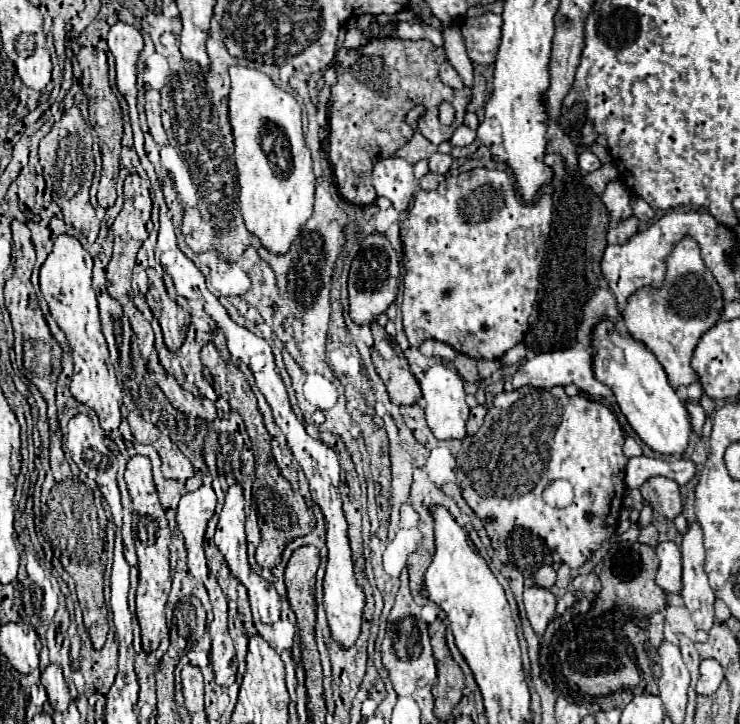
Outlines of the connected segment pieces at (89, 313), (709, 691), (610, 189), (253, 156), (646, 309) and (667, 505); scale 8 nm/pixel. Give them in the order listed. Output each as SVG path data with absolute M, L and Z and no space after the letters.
M68 234L58 236L52 252L48 254L46 262L40 268L40 290L44 300L48 302L52 318L66 334L72 348L74 374L70 382L70 394L98 414L102 430L112 432L118 430L120 426L122 388L116 380L114 366L108 356L108 346L100 330L98 302L90 286L90 278L92 278L92 256L82 248L82 244L76 238Z
M704 658L700 662L700 678L696 684L696 692L702 696L712 696L722 680L724 680L724 670L720 662L712 658Z
M616 178L606 184L606 190L602 192L602 200L610 212L612 222L620 222L632 216L630 208L630 190Z
M232 66L230 78L230 124L236 138L240 210L248 232L272 254L284 254L312 216L314 206L314 172L302 136L300 106L292 94L274 86L260 70Z
M686 236L680 240L666 260L666 276L662 286L638 288L626 302L622 312L628 334L642 342L662 364L668 380L674 388L688 386L698 380L698 374L690 366L694 348L704 332L718 324L724 310L724 294L712 272L706 272L706 264L700 256L696 240Z
M652 476L640 486L640 492L644 502L650 504L654 512L662 514L668 520L674 520L682 512L680 486L670 478Z

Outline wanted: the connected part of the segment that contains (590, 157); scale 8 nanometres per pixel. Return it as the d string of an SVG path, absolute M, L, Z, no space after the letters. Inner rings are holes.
M580 152L578 154L578 166L582 172L594 172L602 166L602 162L592 152Z

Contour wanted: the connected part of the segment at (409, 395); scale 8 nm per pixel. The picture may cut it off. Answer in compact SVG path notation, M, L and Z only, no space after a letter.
M372 322L370 328L374 336L372 362L376 366L378 376L386 384L392 404L398 404L398 406L416 404L422 392L420 392L420 384L416 382L416 378L410 374L406 358L394 350L386 330L378 322Z

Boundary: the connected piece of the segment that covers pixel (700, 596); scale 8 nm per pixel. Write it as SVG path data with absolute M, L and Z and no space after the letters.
M692 524L682 542L682 598L698 630L710 630L714 624L716 594L704 572L704 546L698 524Z

